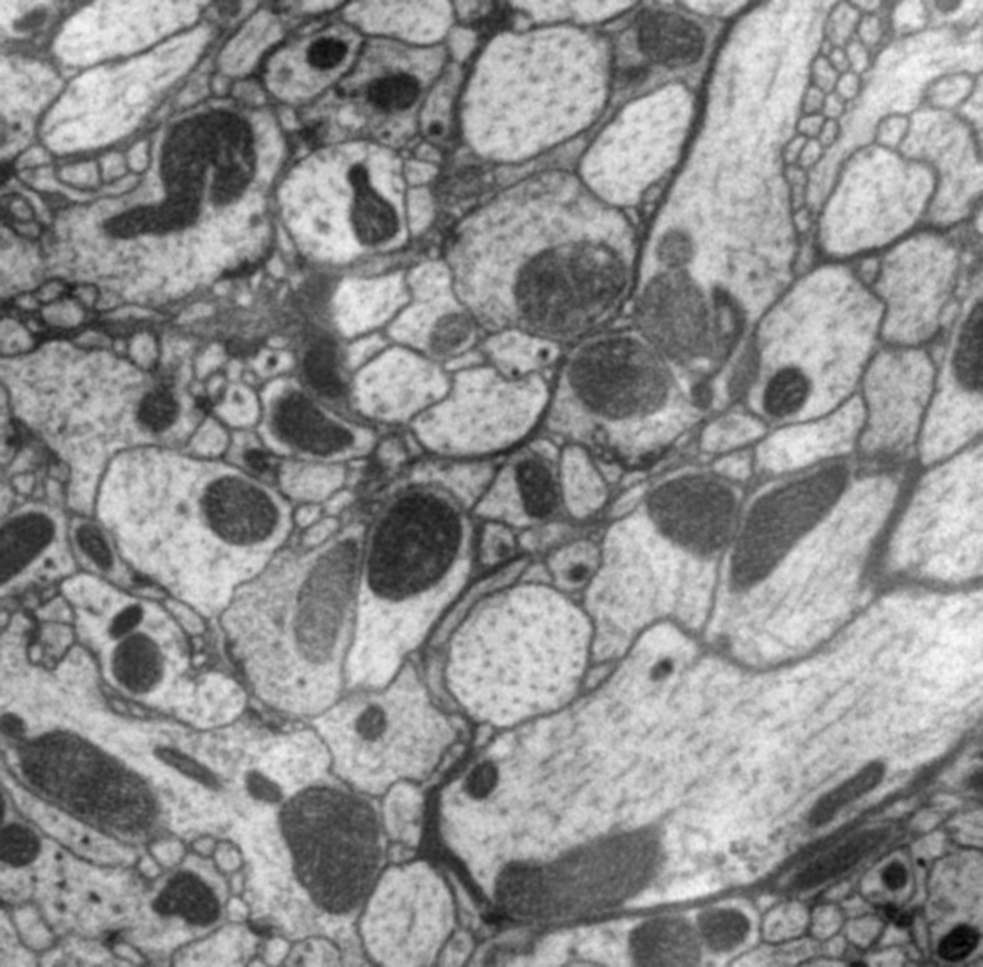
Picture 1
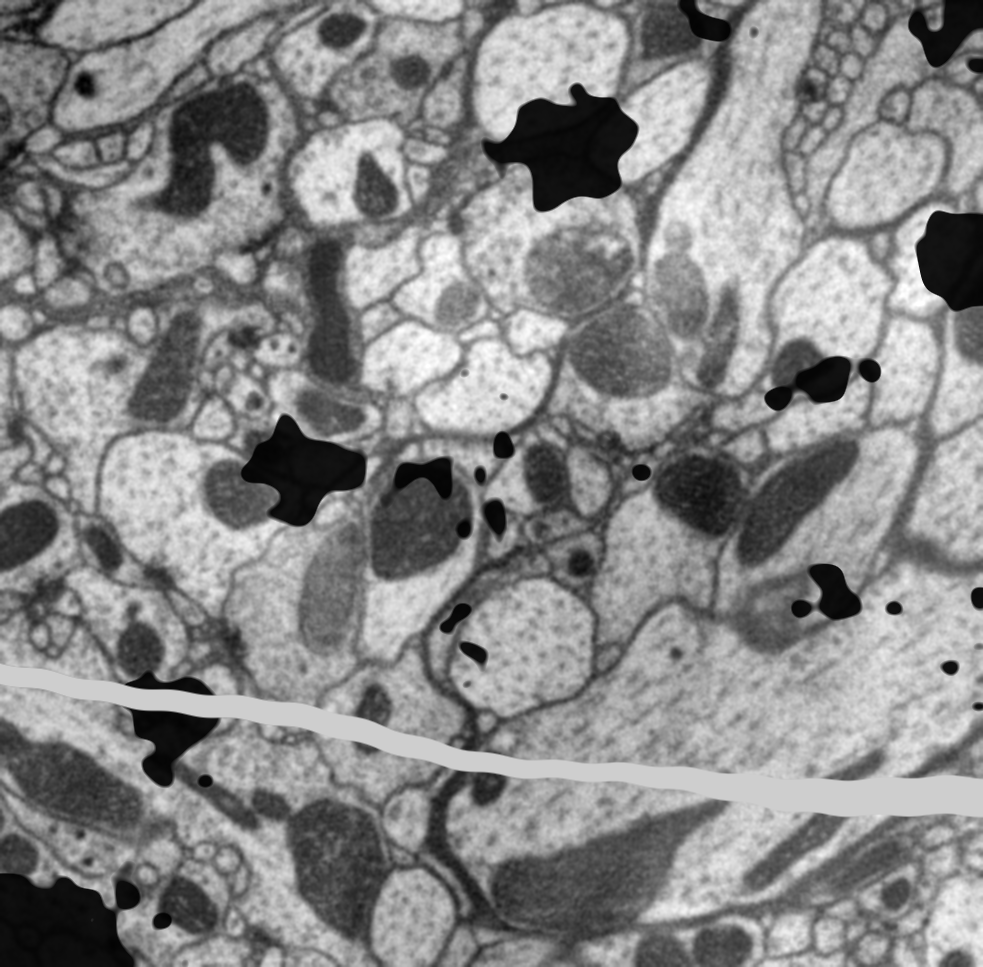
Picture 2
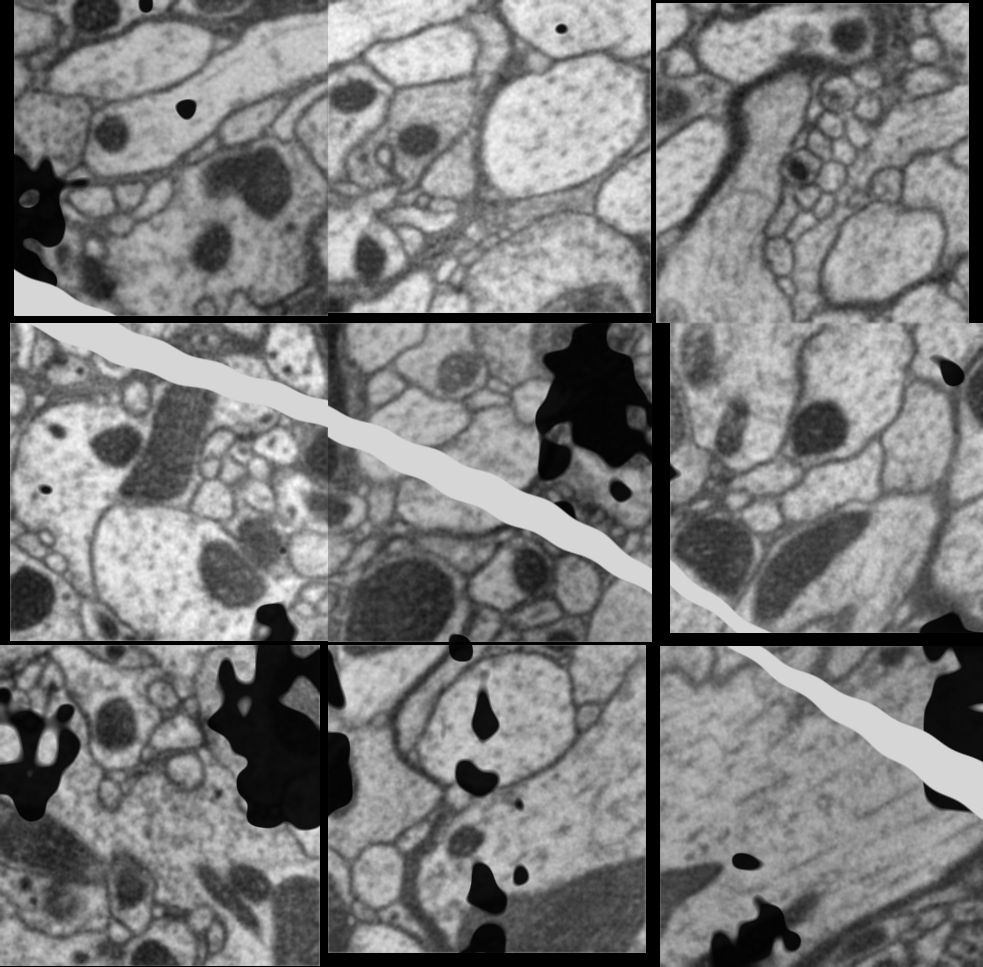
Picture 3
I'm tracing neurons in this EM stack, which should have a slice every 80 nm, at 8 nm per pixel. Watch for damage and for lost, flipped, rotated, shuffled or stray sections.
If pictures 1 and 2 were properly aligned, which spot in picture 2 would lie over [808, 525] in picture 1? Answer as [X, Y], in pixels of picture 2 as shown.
[810, 512]

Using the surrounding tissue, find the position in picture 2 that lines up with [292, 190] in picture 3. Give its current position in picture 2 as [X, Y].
[275, 123]

